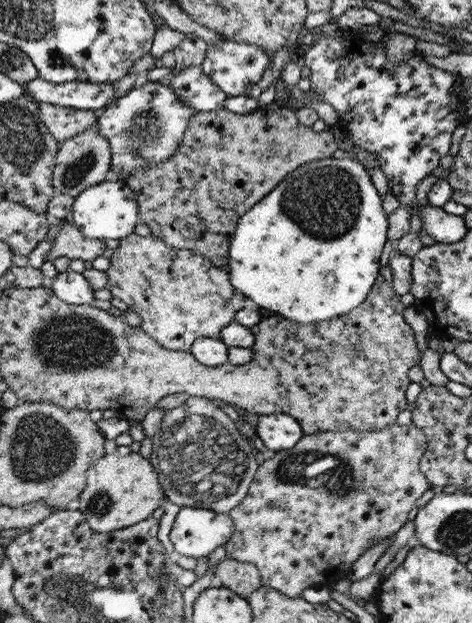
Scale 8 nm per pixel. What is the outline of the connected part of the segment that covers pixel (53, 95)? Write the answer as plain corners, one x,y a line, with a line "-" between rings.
37,76
23,87
35,103
98,112
113,99
112,86
85,81
51,84

